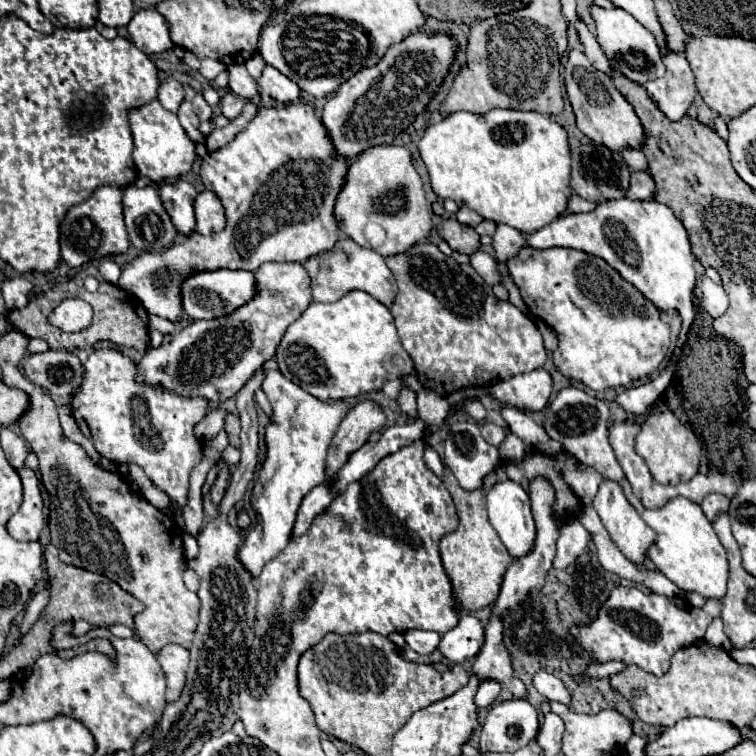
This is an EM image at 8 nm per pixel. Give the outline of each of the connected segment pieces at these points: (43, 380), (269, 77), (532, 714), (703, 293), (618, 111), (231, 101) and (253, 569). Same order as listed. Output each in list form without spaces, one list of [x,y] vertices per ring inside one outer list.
[[[47,350],[43,354],[31,354],[25,362],[25,376],[55,396],[73,396],[81,386],[85,368],[77,352]]]
[[[271,66],[263,68],[263,74],[259,78],[259,88],[261,88],[263,94],[267,94],[273,100],[283,102],[283,104],[297,102],[301,98],[299,86],[293,80],[289,80],[287,76],[283,76],[279,70],[271,68]]]
[[[527,700],[493,704],[481,728],[481,752],[515,752],[535,740],[539,732],[537,710]]]
[[[707,276],[699,282],[699,296],[701,296],[701,306],[713,318],[719,318],[729,306],[729,300],[727,300],[727,294],[725,294],[723,286],[711,282]]]
[[[573,50],[569,54],[565,66],[565,86],[567,86],[567,96],[571,100],[573,112],[577,116],[577,126],[587,138],[591,138],[595,144],[607,146],[613,152],[623,152],[625,148],[643,148],[645,130],[633,106],[613,86],[611,78],[603,72],[597,72],[593,64],[587,60],[587,56],[579,50]]]
[[[227,92],[225,96],[223,96],[223,100],[221,100],[221,110],[223,110],[223,114],[227,116],[227,118],[237,118],[241,112],[243,112],[243,106],[245,106],[245,100],[243,98],[239,98],[239,96],[235,96],[235,94],[231,94],[231,92]]]
[[[269,370],[261,390],[267,394],[273,416],[267,428],[267,460],[261,466],[259,478],[253,488],[253,508],[261,516],[261,536],[259,524],[249,528],[247,538],[239,548],[239,560],[257,578],[263,566],[273,560],[285,544],[291,540],[291,530],[295,524],[295,514],[305,494],[309,494],[321,480],[325,480],[325,456],[331,440],[345,418],[349,404],[345,400],[321,402],[297,384],[289,382],[279,370]]]

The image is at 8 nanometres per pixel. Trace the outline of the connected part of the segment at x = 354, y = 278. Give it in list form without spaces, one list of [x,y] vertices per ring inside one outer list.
[[[339,240],[333,250],[321,252],[317,256],[311,256],[305,260],[305,270],[311,276],[311,288],[313,288],[313,300],[315,302],[337,302],[341,296],[345,296],[351,290],[363,290],[377,298],[387,308],[393,304],[397,294],[397,284],[393,272],[387,268],[381,254],[369,248],[361,248],[353,240]]]

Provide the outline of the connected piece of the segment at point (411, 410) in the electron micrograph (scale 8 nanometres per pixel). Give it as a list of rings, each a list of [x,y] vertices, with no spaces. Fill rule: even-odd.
[[[403,388],[401,394],[399,394],[399,406],[401,410],[409,416],[409,418],[415,418],[417,416],[417,404],[415,404],[415,392],[411,392],[409,388]]]

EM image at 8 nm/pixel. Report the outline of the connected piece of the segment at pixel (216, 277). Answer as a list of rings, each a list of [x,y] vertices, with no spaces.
[[[215,270],[215,272],[197,272],[191,274],[181,288],[185,314],[193,320],[213,320],[233,314],[241,304],[247,304],[257,294],[255,274],[247,270]]]

